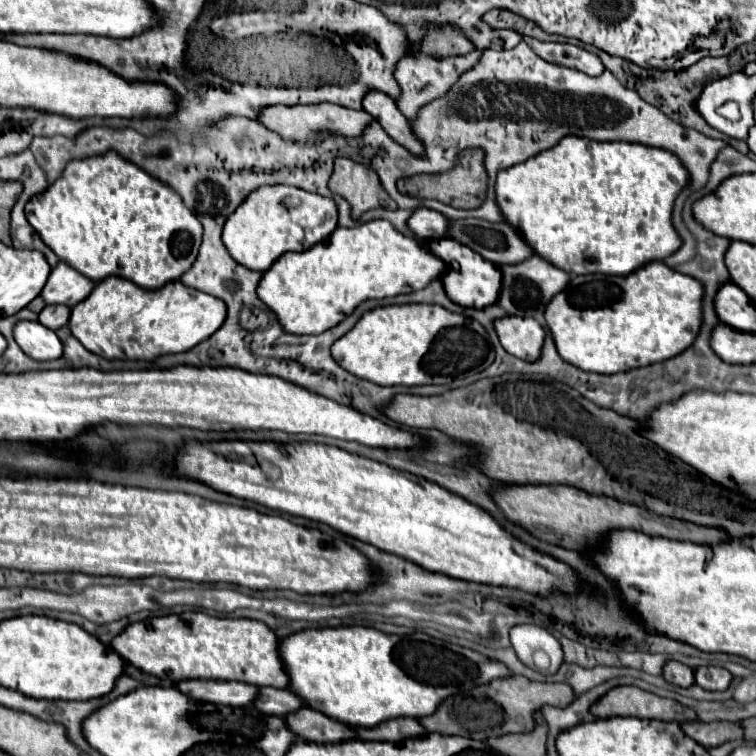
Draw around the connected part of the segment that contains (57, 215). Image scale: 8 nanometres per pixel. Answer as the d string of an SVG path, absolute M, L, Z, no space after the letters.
M117 151L71 161L55 183L29 199L25 215L57 257L85 277L101 281L109 275L117 275L145 289L157 289L169 281L181 279L181 275L195 263L203 235L199 219L185 207L181 197L169 185L145 173Z

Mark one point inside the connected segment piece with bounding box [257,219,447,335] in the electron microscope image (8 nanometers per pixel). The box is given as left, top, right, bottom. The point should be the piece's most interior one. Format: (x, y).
(311, 292)

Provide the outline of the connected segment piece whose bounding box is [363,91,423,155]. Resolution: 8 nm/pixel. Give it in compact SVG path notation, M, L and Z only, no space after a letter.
M369 91L363 97L363 109L379 121L379 125L403 147L407 147L415 155L423 155L423 143L413 135L411 125L407 119L403 119L403 113L397 109L395 101L389 95L383 95L383 91Z

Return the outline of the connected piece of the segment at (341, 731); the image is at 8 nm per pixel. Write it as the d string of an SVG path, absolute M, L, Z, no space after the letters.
M301 707L299 711L285 717L287 725L295 735L313 743L339 743L343 739L355 739L355 729L347 727L347 723L335 721L321 711L311 707Z

